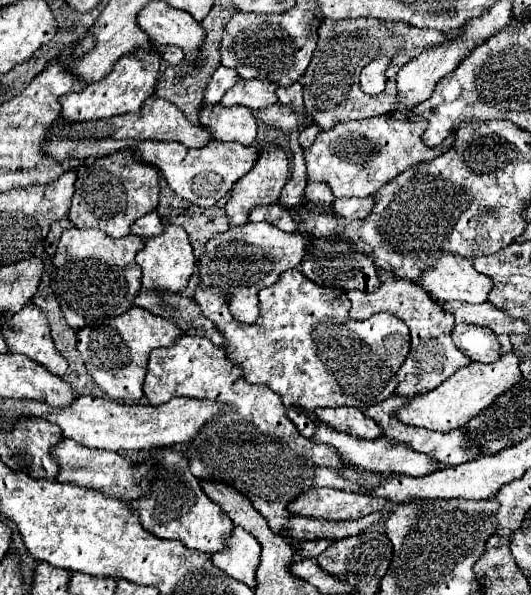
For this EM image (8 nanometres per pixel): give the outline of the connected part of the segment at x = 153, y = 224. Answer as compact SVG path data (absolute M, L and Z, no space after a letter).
M151 212L151 214L145 214L139 220L135 220L133 226L131 226L131 232L137 234L137 236L141 236L141 238L159 236L163 232L163 222L161 222L161 218L159 218L157 212Z

